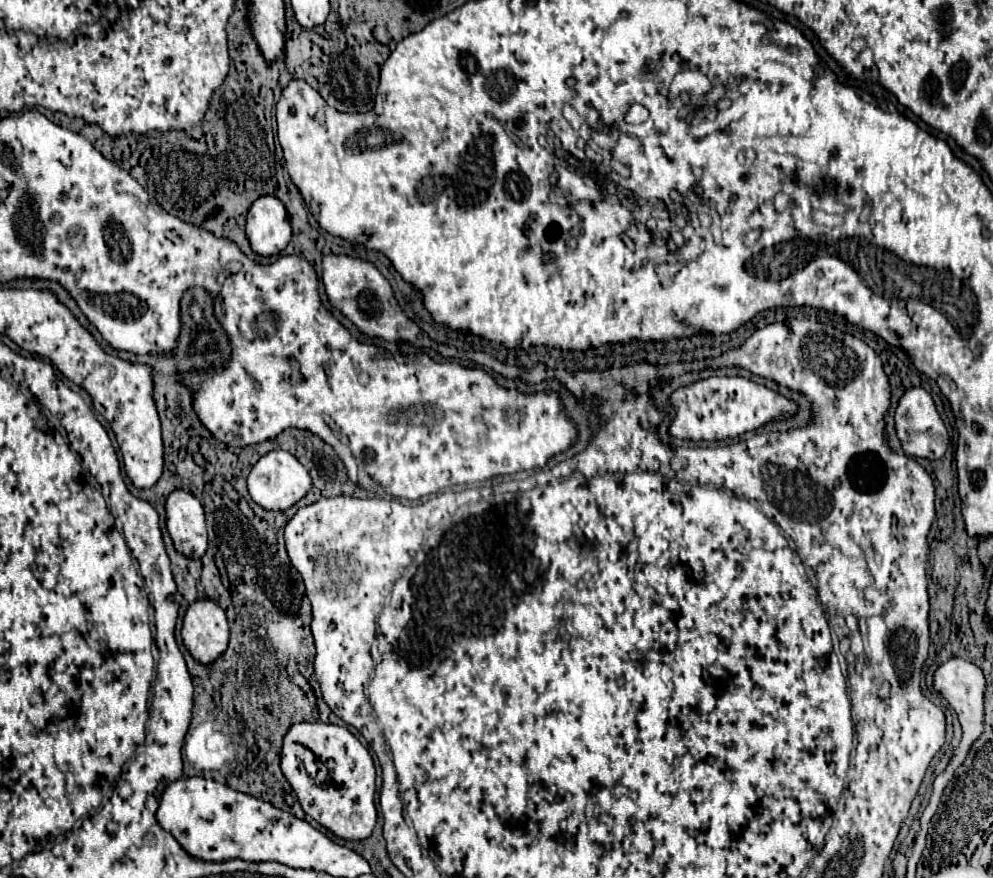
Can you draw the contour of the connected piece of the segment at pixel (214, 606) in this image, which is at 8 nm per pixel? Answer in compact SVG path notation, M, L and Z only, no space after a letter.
M196 599L182 621L182 641L194 659L212 663L228 647L228 621L224 609L212 599Z

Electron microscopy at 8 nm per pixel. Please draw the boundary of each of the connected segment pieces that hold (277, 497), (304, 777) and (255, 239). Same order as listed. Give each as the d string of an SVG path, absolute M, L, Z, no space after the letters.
M270 451L264 455L250 471L248 475L248 491L252 501L256 501L264 509L276 509L284 511L292 507L296 501L300 501L310 491L310 475L308 471L298 463L298 459L286 451Z
M322 721L294 723L284 735L280 757L282 773L306 815L340 839L354 841L370 837L376 825L376 769L368 749L346 727Z
M274 195L256 199L248 211L246 235L258 255L280 253L292 237L292 225L284 203Z

